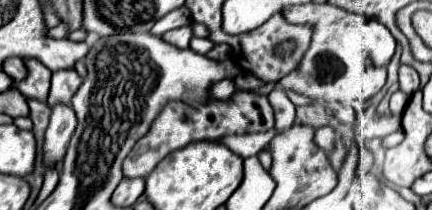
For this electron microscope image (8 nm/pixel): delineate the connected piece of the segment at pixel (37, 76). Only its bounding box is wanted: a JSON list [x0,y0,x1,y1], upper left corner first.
[17,60,51,104]

